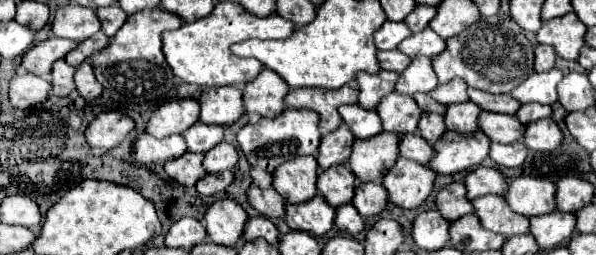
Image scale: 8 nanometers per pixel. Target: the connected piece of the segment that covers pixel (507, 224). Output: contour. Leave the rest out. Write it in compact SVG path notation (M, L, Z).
M486 195L472 201L476 215L482 221L482 227L506 237L530 233L530 219L512 211L502 195Z

